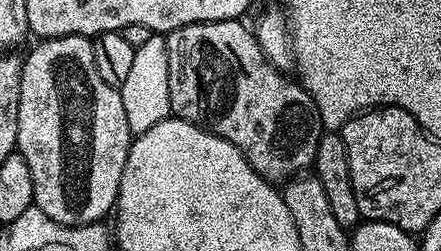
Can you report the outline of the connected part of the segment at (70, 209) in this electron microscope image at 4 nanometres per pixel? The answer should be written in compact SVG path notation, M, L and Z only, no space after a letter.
M80 34L74 36L58 36L57 38L46 38L35 43L37 46L23 55L23 66L21 68L21 99L18 103L18 140L16 149L26 160L26 164L30 164L30 180L34 180L34 204L42 212L46 212L46 216L50 216L50 220L54 220L58 224L66 224L67 226L91 226L99 223L99 218L104 218L113 213L116 197L118 196L118 188L122 184L122 168L126 168L126 156L128 150L132 147L133 133L130 124L126 124L126 108L122 108L122 96L119 89L110 84L106 84L106 80L102 80L102 76L98 76L98 68L94 68L94 48L92 47L92 38L83 38Z

